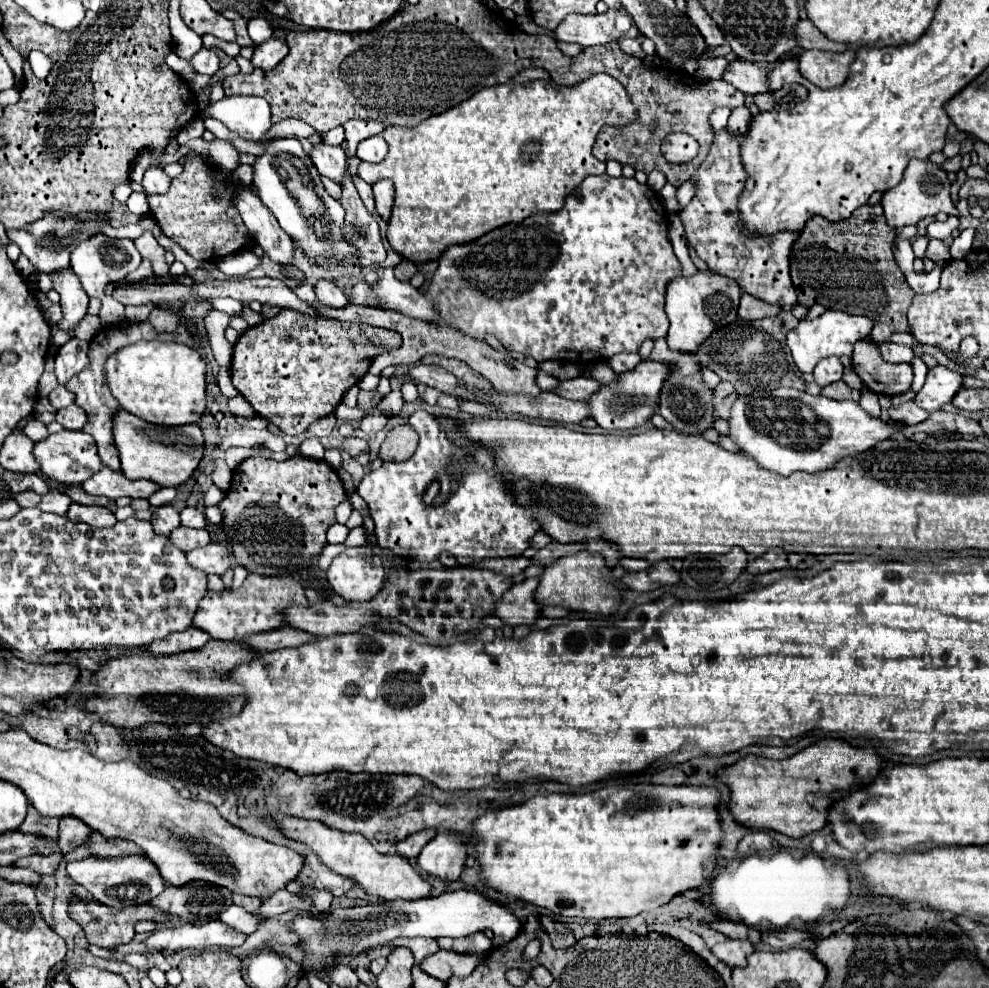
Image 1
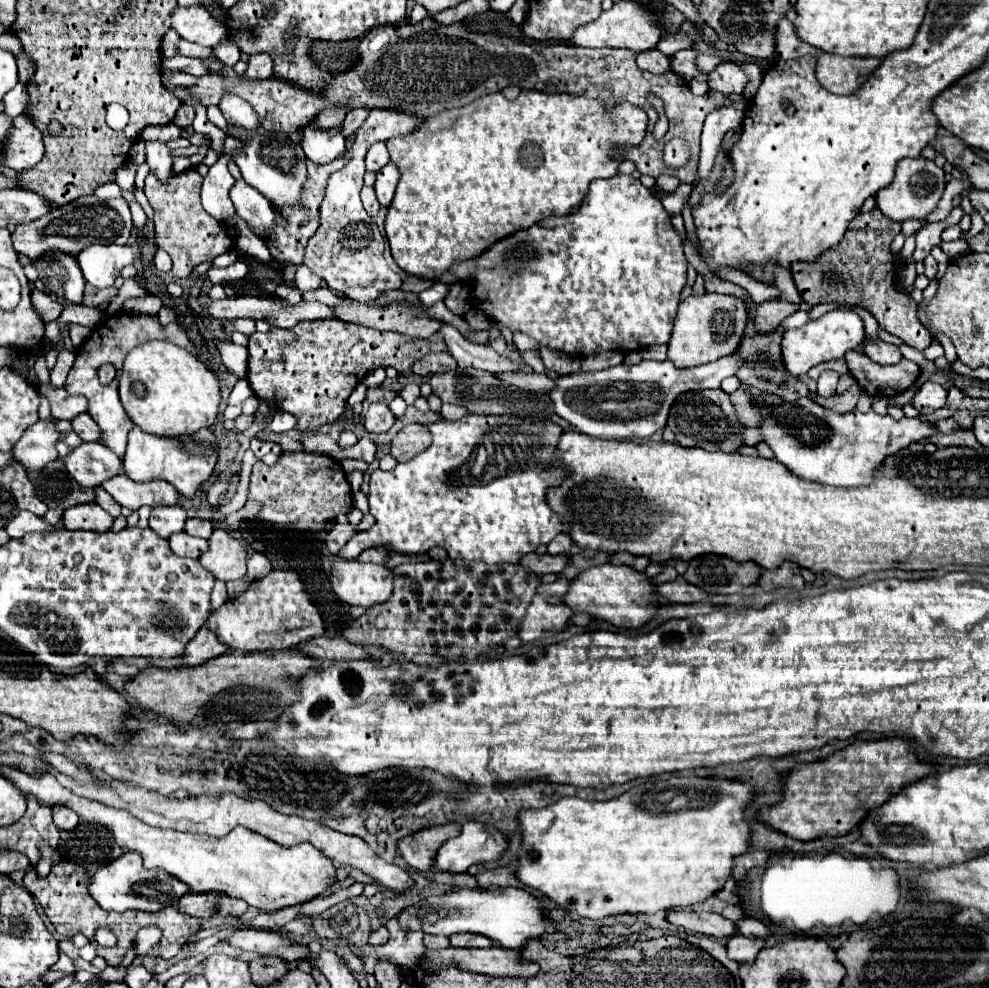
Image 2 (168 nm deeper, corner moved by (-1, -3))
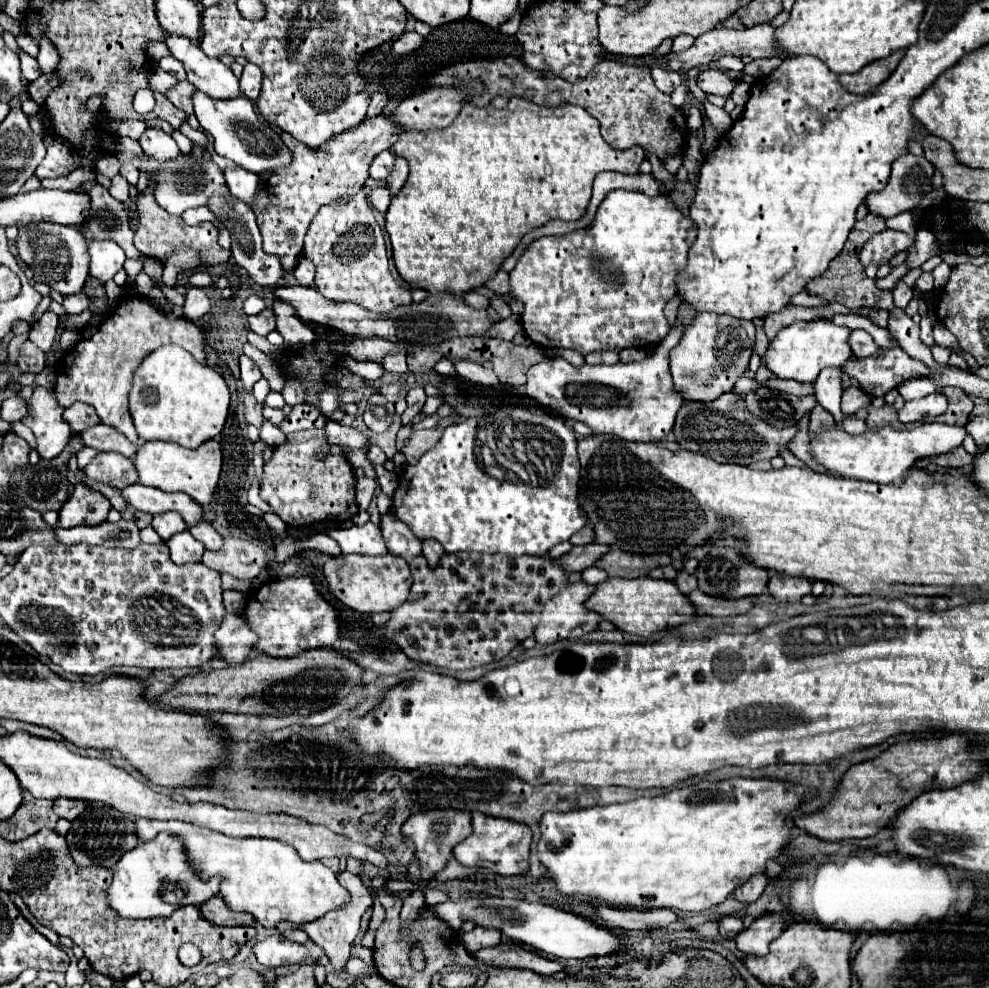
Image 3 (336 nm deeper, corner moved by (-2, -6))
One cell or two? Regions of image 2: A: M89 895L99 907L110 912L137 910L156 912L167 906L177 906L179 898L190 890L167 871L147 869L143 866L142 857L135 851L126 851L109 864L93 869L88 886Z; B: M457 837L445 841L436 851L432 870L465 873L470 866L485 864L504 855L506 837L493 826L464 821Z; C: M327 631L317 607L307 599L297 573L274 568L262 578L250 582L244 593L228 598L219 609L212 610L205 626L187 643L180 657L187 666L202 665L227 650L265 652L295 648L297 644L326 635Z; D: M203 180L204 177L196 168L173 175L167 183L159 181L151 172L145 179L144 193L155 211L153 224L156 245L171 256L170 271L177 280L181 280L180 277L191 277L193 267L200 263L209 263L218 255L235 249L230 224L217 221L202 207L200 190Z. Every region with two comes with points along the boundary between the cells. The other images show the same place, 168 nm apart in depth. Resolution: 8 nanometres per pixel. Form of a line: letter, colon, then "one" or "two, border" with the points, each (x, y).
A: one
B: one
C: two, border (205, 626), (216, 637), (228, 649)
D: one

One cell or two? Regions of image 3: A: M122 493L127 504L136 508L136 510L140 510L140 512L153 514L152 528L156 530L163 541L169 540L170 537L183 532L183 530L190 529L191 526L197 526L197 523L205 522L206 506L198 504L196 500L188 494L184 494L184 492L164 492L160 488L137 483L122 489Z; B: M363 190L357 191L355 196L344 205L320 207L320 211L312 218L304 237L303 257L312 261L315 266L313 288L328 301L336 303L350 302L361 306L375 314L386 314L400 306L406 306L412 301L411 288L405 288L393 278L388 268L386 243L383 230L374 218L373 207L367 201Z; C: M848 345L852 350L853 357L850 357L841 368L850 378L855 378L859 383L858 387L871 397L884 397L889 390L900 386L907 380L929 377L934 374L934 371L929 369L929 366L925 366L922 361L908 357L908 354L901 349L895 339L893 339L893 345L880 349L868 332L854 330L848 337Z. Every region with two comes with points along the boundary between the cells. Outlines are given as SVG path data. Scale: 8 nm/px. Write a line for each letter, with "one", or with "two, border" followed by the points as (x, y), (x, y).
A: two, border (153, 515), (173, 510), (183, 519), (187, 528)
B: one
C: two, border (882, 349), (879, 353), (868, 357), (853, 357)

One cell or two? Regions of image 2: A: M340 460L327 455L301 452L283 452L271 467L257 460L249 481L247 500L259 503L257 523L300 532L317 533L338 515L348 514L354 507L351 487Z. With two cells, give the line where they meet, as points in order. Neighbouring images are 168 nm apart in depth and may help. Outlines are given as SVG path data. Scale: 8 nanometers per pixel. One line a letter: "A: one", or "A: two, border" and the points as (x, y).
A: one

